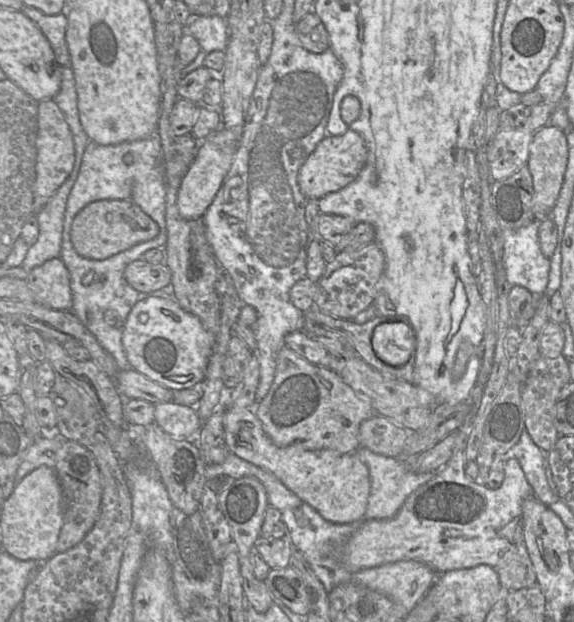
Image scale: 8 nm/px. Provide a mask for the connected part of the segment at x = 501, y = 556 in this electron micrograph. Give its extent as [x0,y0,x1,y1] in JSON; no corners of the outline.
[342,447,534,573]

